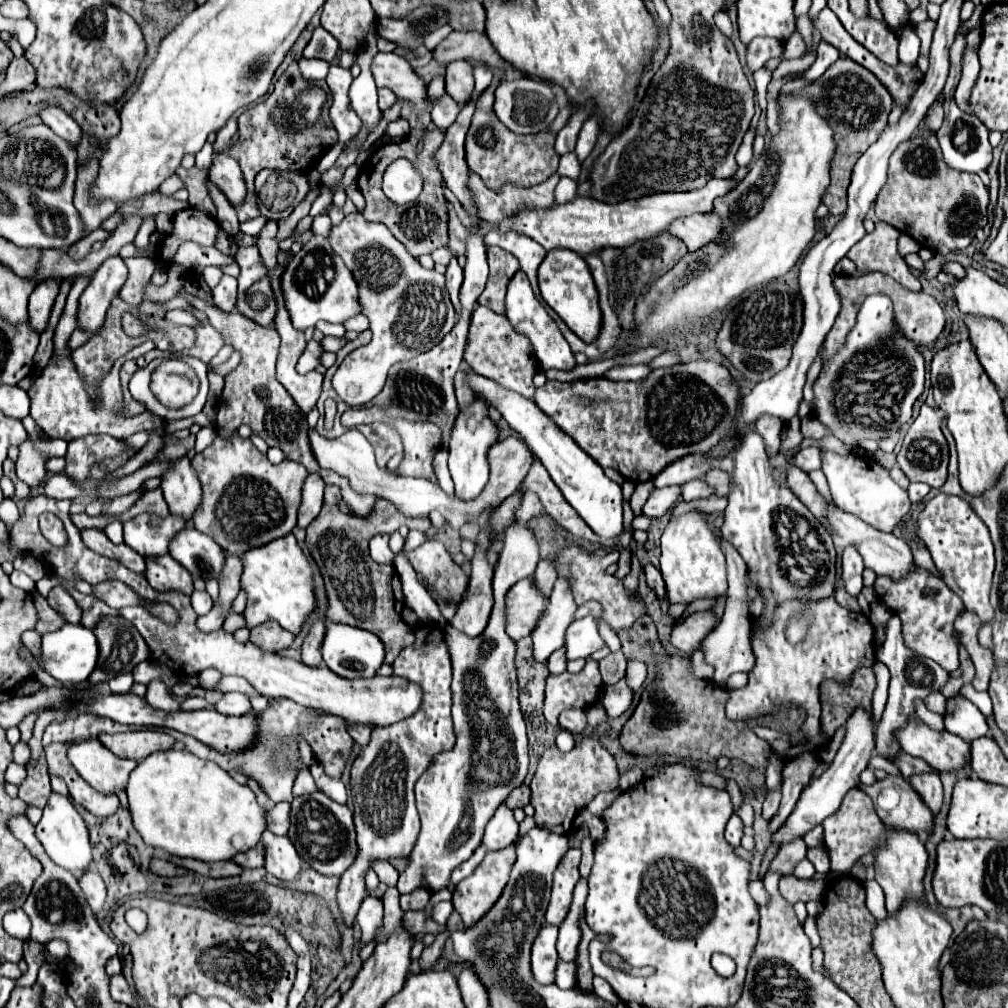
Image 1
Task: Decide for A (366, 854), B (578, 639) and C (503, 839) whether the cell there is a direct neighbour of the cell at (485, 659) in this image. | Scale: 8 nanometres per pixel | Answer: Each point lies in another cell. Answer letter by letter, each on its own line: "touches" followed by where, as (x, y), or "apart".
A: touches (442, 751)
B: apart
C: touches (489, 820)

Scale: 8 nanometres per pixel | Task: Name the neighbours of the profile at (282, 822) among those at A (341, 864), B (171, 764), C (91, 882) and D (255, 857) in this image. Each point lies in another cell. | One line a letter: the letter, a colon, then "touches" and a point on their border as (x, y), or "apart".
A: touches (289, 823)
B: touches (266, 819)
C: apart
D: apart

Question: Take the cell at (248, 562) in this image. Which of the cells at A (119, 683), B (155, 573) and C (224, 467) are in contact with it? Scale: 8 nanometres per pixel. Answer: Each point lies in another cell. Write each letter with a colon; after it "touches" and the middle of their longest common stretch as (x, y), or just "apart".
A: apart
B: apart
C: touches (264, 543)

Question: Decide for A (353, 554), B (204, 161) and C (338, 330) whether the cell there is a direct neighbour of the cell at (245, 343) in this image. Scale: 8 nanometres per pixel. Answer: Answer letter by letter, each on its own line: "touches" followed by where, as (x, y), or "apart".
A: touches (339, 488)
B: apart
C: apart

